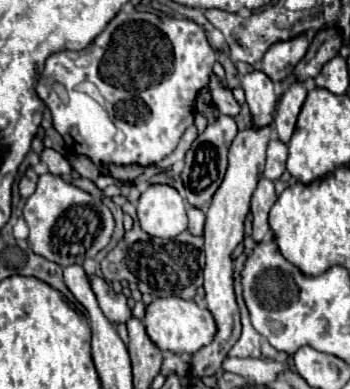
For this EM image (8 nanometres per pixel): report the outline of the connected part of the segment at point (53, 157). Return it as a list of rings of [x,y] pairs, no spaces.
[[[45,148],[39,154],[39,158],[41,158],[41,162],[45,162],[49,166],[49,172],[55,174],[55,176],[71,176],[71,172],[73,172],[71,164],[59,152],[55,152],[55,150]]]

